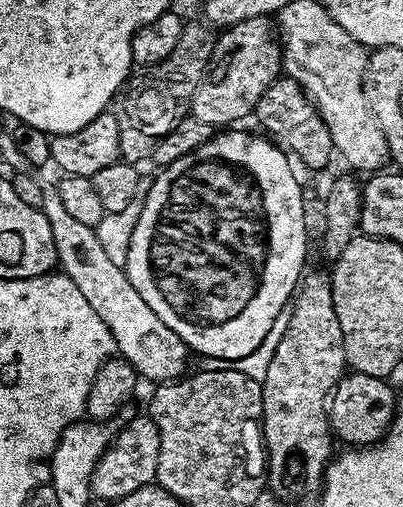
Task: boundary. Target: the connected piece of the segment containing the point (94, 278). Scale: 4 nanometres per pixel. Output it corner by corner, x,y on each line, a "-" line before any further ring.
43,187
43,206
41,212
51,222
51,238
55,238
57,263
60,271
79,286
83,298
91,305
91,310
103,318
107,330
111,330
113,343
120,359
126,360
137,371
138,377
145,376
152,382
176,380
187,372
189,347
139,298
139,290
131,286
129,275
118,261
107,258
107,250
103,250
102,237
97,228
86,226
71,218
71,213
63,207
56,187

